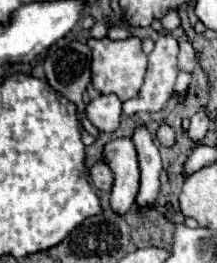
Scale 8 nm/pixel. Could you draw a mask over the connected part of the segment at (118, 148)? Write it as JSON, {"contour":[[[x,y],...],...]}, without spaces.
{"contour":[[[130,136],[118,138],[104,146],[104,158],[114,172],[114,186],[110,192],[110,204],[118,214],[134,204],[140,190],[140,166],[138,152]]]}

